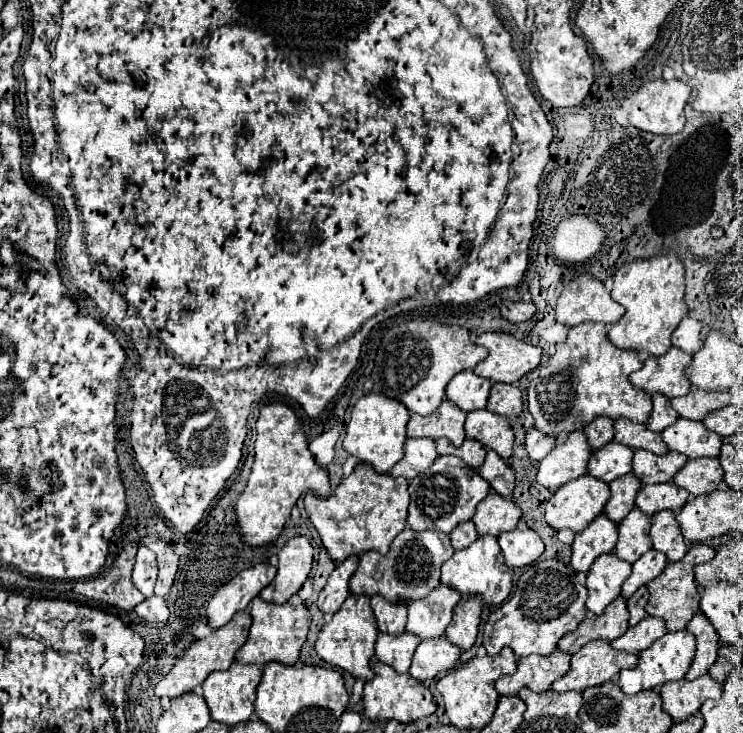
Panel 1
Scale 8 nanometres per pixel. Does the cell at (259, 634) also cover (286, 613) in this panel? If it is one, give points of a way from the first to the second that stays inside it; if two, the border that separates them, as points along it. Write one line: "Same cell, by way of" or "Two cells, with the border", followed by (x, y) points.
Same cell, by way of (278, 633)

